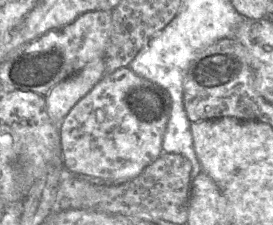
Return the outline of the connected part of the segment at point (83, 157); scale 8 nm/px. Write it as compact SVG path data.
M128 66L115 70L105 75L63 119L60 128L60 139L62 148L62 158L65 168L74 175L79 175L92 181L98 181L104 184L122 184L137 177L149 164L155 161L162 153L162 141L166 126L170 117L171 98L169 93L159 85L143 77L138 76Z

